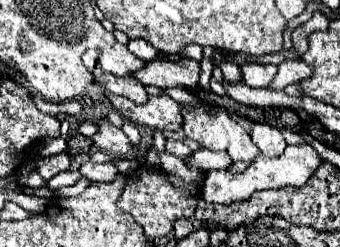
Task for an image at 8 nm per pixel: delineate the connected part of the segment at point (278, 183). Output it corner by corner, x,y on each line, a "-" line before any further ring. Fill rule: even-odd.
309,143
287,145
287,149
281,157
271,159
271,157
259,155
241,173
229,173
229,171
209,171
209,173
205,173
205,187
203,187
201,195
209,203
229,205
233,201
243,201
243,199
251,197
255,191
263,191
263,189
279,189
279,187
287,187
287,185
303,187
319,165
321,165
321,157

